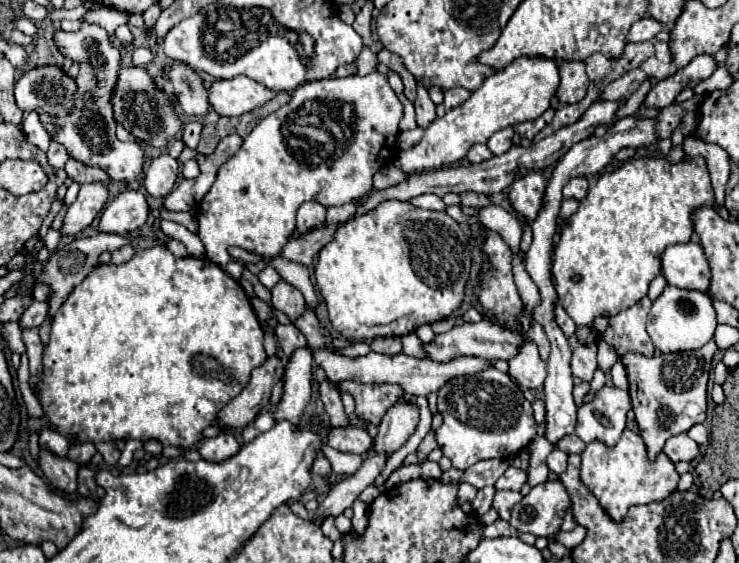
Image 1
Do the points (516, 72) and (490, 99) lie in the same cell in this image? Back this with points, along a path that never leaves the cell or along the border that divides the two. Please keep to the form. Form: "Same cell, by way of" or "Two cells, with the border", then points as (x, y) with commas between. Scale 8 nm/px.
Same cell, by way of (509, 75), (502, 88)

